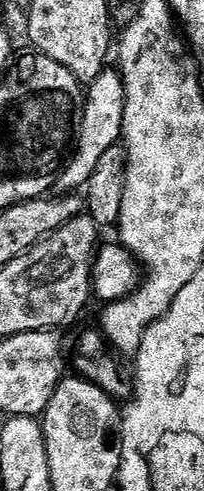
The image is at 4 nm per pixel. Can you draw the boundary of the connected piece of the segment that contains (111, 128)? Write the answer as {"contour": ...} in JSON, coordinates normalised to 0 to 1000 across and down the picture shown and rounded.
{"contour":[[[520,143],[495,147],[485,159],[466,159],[426,173],[417,222],[377,265],[368,308],[333,320],[328,332],[304,340],[270,369],[284,393],[338,395],[363,387],[412,385],[436,373],[446,354],[466,354],[466,338],[505,324],[505,312],[544,305],[544,297],[598,291],[608,214],[613,161],[593,157],[588,145]]]}

